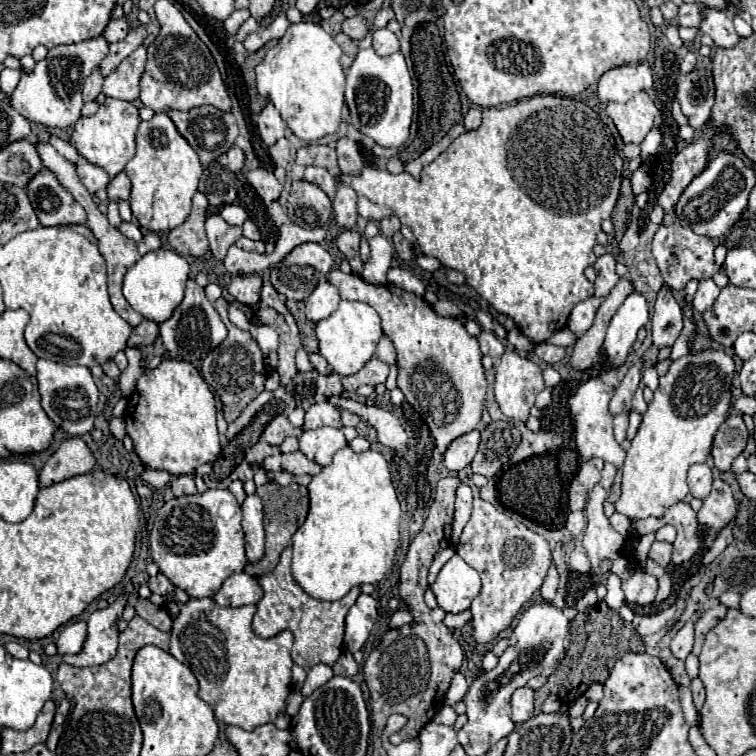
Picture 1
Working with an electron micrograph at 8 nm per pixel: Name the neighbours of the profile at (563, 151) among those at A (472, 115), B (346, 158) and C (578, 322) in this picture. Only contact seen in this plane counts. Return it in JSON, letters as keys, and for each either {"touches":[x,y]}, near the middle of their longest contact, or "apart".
{"A":{"touches":[479,124]},"B":{"touches":[354,173]},"C":{"touches":[575,305]}}

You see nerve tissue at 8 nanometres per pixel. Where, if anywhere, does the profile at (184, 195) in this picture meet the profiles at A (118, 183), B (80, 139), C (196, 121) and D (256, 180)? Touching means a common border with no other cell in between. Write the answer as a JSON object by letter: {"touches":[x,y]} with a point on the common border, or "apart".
{"A":{"touches":[130,182]},"B":{"touches":[136,145]},"C":{"touches":[185,139]},"D":"apart"}

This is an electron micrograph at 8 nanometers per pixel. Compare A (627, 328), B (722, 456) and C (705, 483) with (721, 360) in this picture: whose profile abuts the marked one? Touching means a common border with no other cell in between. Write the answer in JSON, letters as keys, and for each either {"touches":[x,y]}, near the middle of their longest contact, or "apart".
{"A":"apart","B":{"touches":[715,434]},"C":{"touches":[687,472]}}

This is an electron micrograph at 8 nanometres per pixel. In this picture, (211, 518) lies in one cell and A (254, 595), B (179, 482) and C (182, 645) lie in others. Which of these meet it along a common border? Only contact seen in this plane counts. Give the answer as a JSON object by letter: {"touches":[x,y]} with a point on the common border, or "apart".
{"A":{"touches":[225,579]},"B":{"touches":[185,495]},"C":{"touches":[201,598]}}

